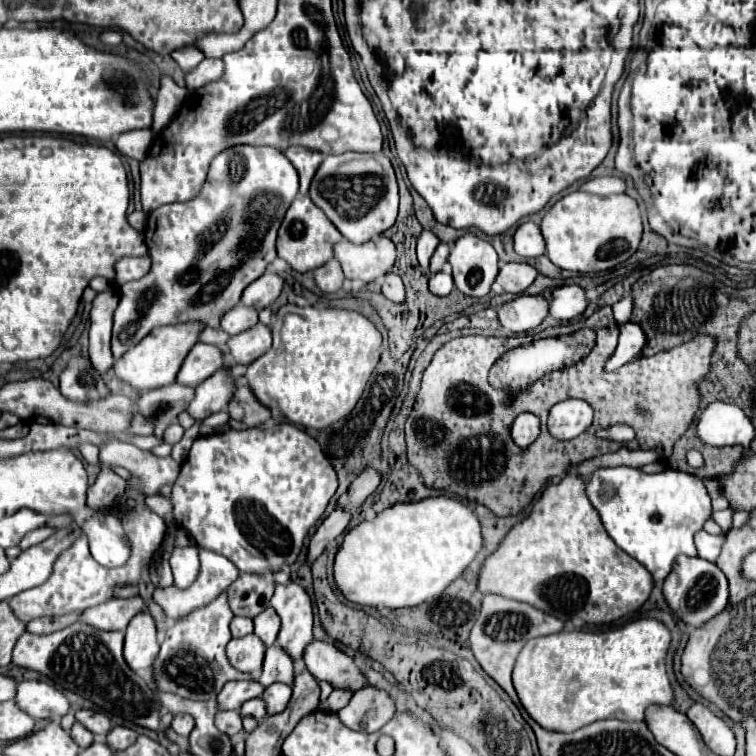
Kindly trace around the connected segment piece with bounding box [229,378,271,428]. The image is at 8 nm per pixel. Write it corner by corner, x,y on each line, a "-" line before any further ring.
241,378
235,390
235,396
229,402
229,414
235,420
245,422
247,426
261,426
265,420
271,418
271,410
263,406
255,394
251,394
251,388
247,386
247,380

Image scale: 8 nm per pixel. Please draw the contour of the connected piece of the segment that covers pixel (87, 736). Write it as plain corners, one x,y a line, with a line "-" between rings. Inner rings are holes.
75,722
75,724
73,724
71,738
77,742
77,746
79,746
79,748
87,748
87,746
91,746
91,742
93,742
93,734
91,734
85,726
81,726
79,722

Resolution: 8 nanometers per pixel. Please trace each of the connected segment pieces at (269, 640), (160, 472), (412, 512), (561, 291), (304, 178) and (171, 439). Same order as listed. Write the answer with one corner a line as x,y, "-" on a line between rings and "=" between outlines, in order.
269,606
269,608
263,610
253,622
255,622
255,636
261,638
261,642
263,642
265,646
275,644
277,634
279,634
279,626
281,626
277,612
=
111,440
101,448
101,464
127,468
137,478
137,486
145,496
155,494
167,482
175,482
179,474
179,464
173,458
159,458
149,450
119,440
=
443,494
409,504
395,504
375,516
371,522
361,522
343,536
343,544
335,556
333,578
341,594
359,606
385,606
403,608
417,606
437,594
441,594
481,550
479,520
471,508
456,496
=
569,284
569,286
561,286
553,292
549,310
551,310
553,318
571,320
571,318
583,314
587,304
589,302
585,296
585,288
581,288
579,284
=
291,146
285,156
289,158
289,162
295,166
295,170
299,172
299,178
301,178
301,188
299,188
299,194
301,196
307,196
307,190
309,190
309,184
311,184
311,178
315,176
315,170
321,166
323,162
323,154
321,152
313,152
313,150
307,150
307,148
301,148
301,146
=
171,422
171,426
167,426
167,430
165,430
165,434
163,434
163,440
167,442
167,444
177,444
179,440
181,440
181,436
183,436
183,426
179,424
179,422

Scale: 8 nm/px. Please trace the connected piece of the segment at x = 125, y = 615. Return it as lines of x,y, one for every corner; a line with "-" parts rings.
139,596
133,598
111,598
107,604
87,608
81,620
97,630
125,630
129,620
145,608

